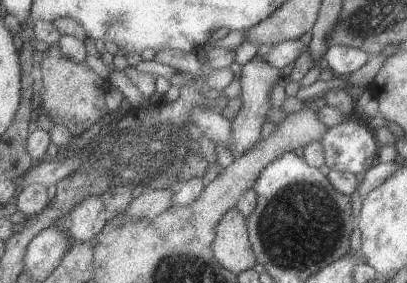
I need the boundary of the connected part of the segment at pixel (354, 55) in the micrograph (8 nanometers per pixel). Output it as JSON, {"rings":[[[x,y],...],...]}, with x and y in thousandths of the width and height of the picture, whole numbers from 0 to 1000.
{"rings":[[[813,159],[791,194],[803,216],[806,244],[826,272],[857,272],[912,201],[882,170]]]}

